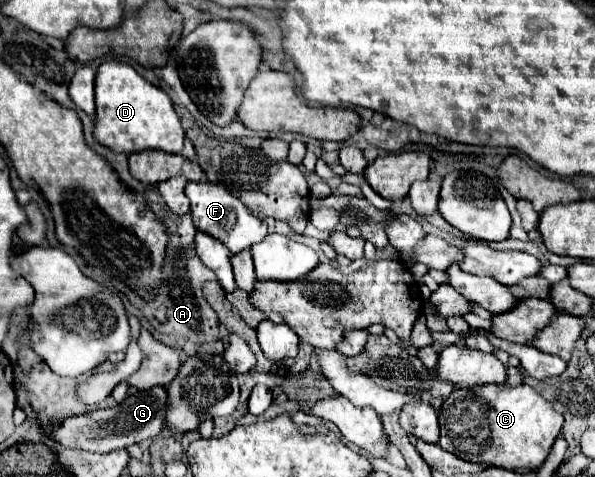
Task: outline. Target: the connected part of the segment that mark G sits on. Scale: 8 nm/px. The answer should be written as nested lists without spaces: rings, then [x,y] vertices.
[[[129,387],[125,401],[109,409],[95,409],[85,415],[67,417],[61,423],[55,423],[55,429],[49,433],[47,439],[69,449],[83,449],[93,453],[109,453],[121,447],[127,449],[129,445],[155,437],[165,429],[165,423],[163,423],[165,409],[167,409],[165,387],[153,387],[147,391],[137,391],[135,387]]]

